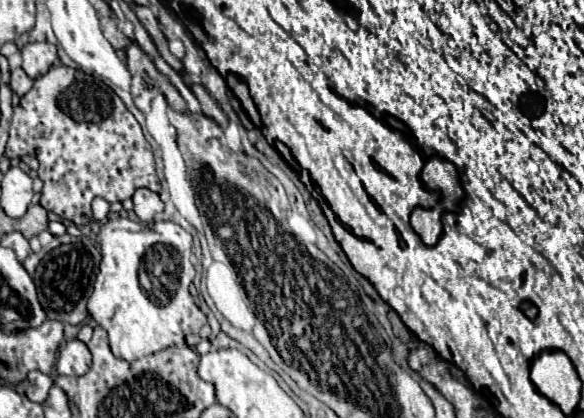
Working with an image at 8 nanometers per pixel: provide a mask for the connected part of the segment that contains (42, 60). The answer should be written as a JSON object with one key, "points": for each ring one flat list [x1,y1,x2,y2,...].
{"points":[[29,43,21,49,23,55,23,71,31,77,43,77,51,65,57,61,57,49,51,43]]}

